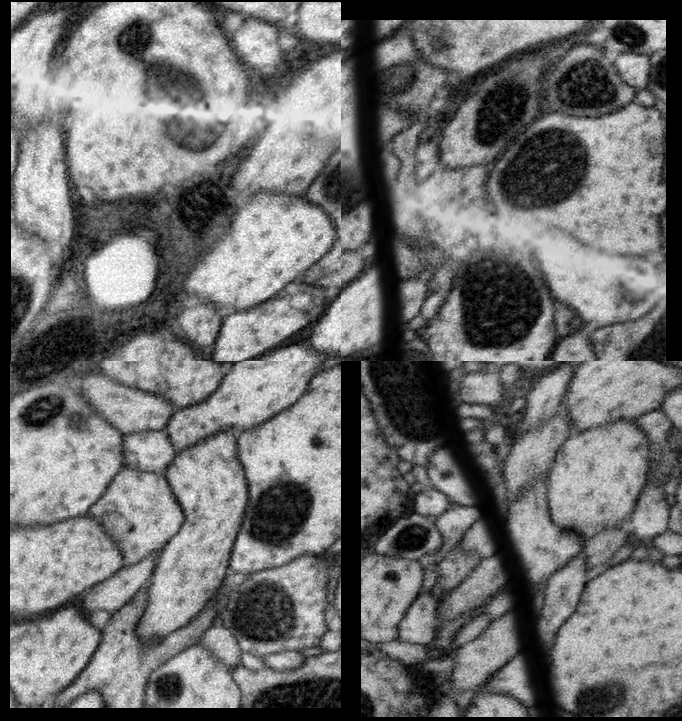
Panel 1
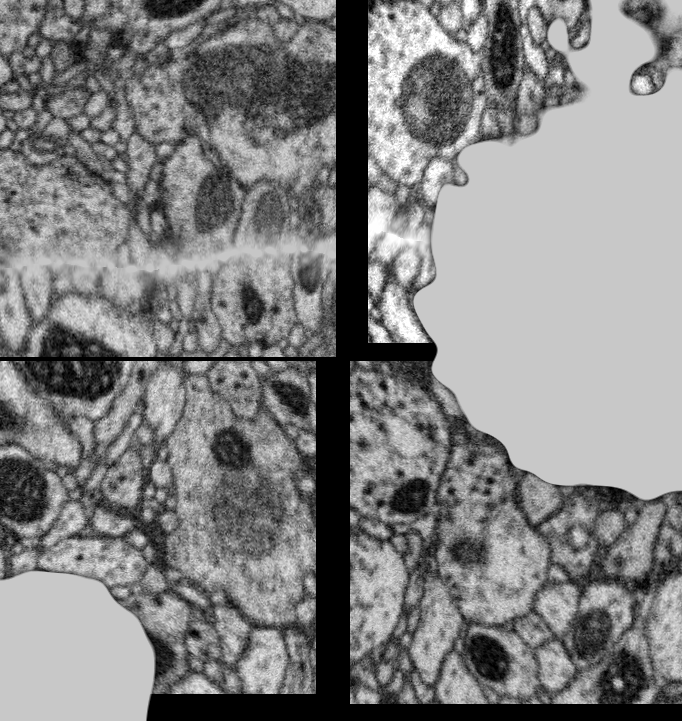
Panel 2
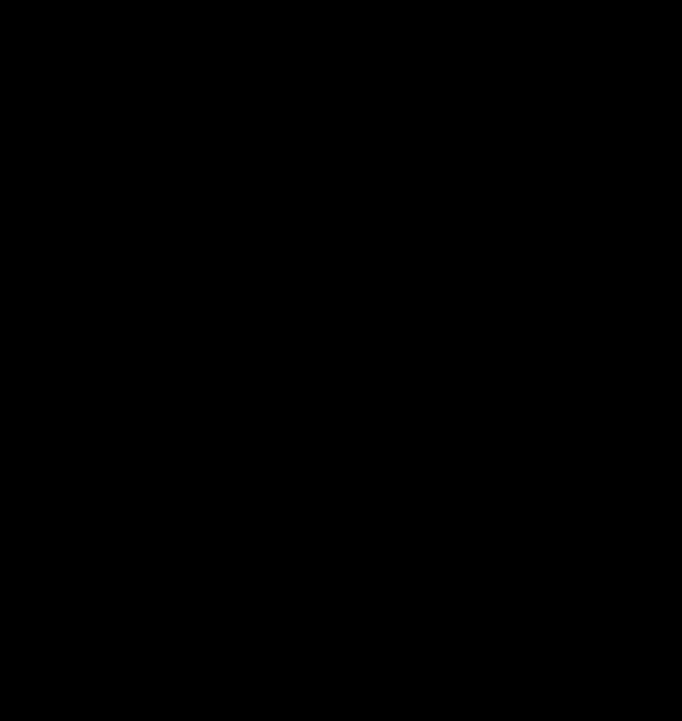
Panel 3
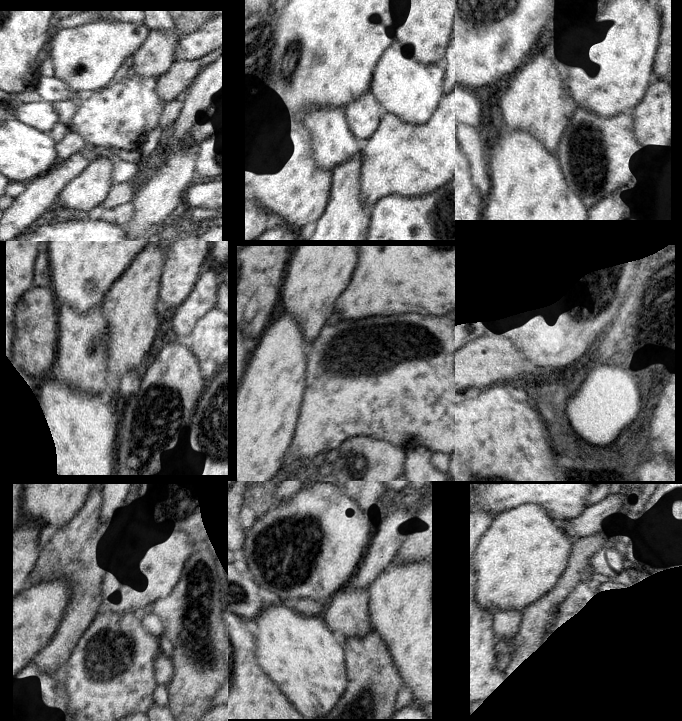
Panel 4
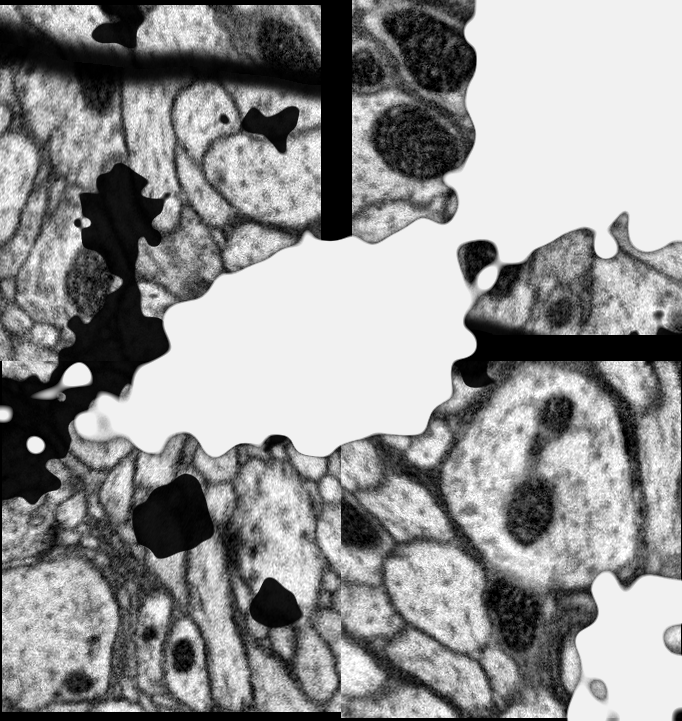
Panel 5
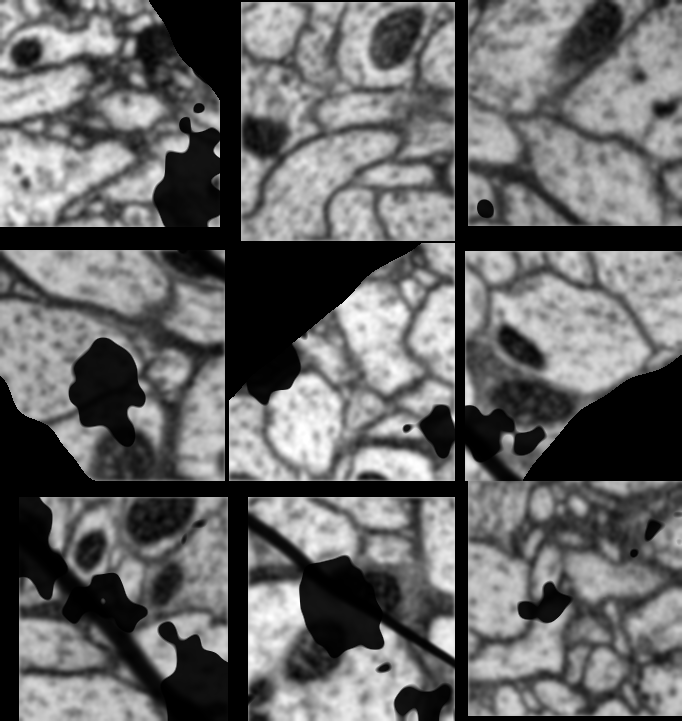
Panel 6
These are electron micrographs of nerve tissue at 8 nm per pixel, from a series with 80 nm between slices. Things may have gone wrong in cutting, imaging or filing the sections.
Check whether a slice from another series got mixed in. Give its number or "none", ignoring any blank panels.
2

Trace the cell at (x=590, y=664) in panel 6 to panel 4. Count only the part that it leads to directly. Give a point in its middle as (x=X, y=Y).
(x=86, y=191)

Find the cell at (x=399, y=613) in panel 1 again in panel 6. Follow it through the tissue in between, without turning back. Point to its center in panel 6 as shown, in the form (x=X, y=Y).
(x=270, y=27)

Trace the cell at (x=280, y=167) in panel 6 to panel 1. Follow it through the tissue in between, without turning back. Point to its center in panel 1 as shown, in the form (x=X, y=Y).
(x=210, y=480)

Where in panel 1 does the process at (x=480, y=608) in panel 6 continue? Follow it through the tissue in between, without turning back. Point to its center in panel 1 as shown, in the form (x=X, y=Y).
(x=600, y=472)

